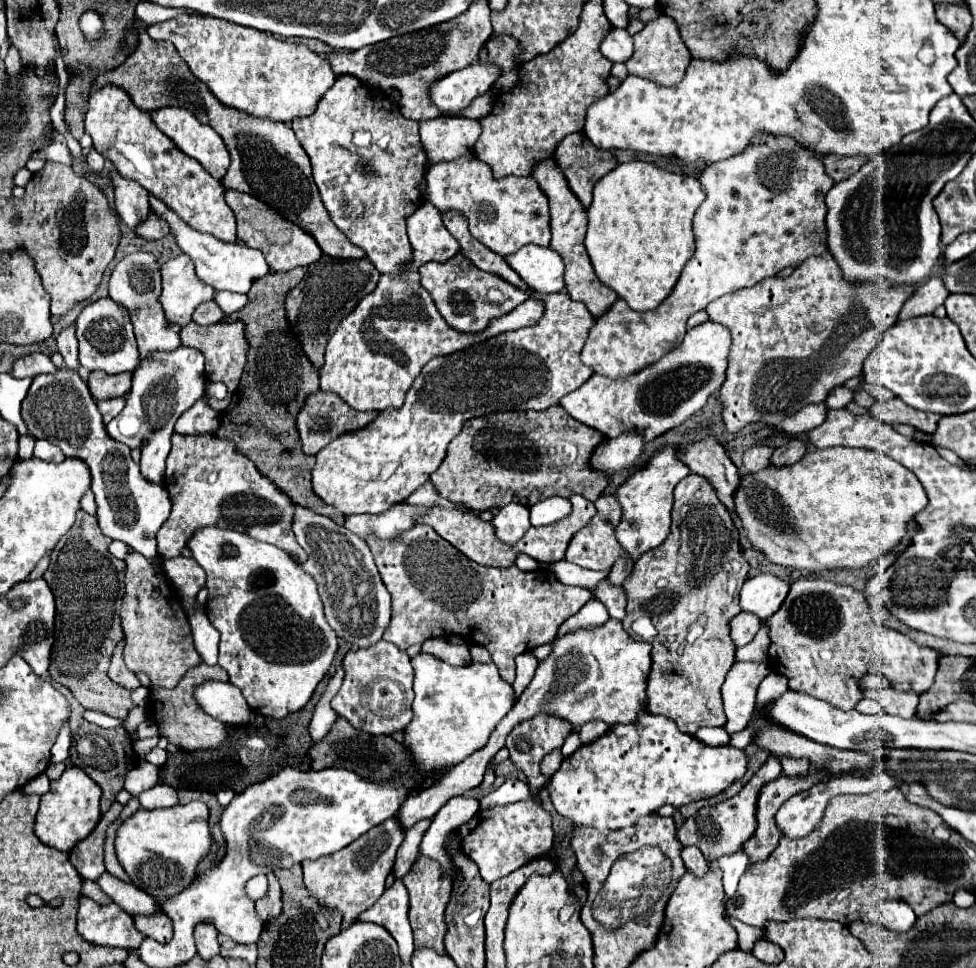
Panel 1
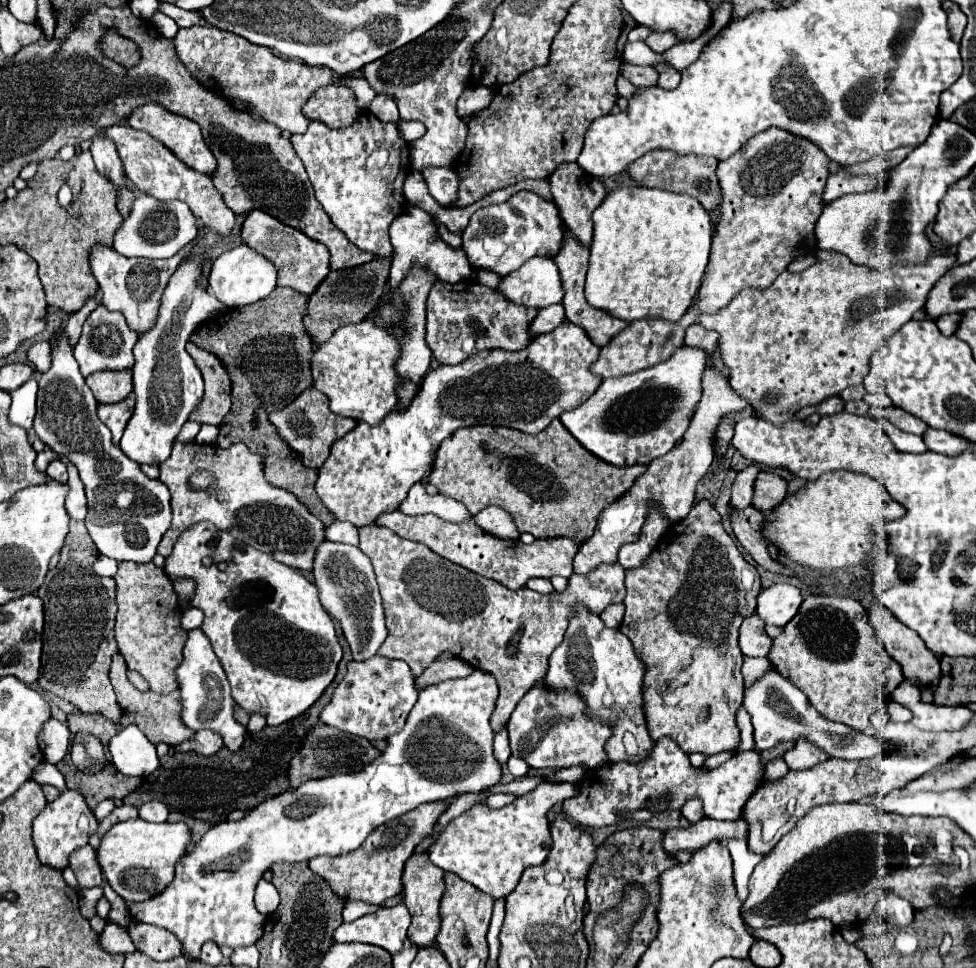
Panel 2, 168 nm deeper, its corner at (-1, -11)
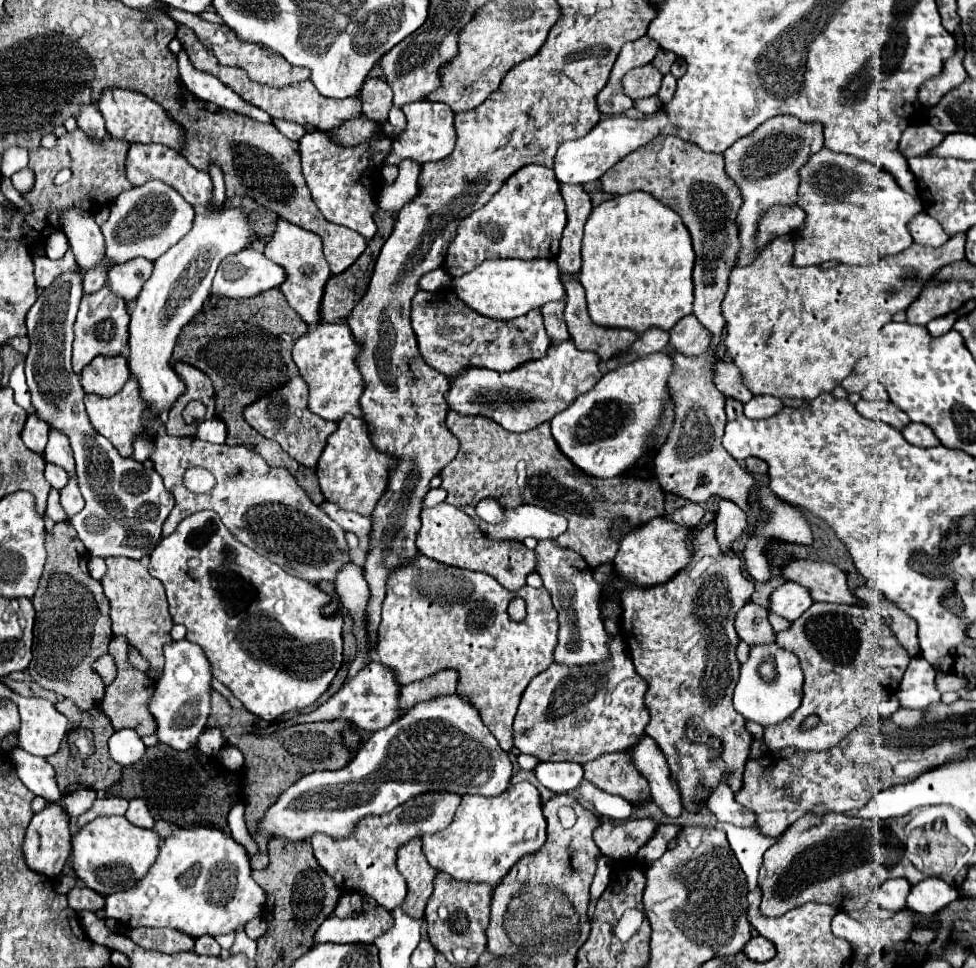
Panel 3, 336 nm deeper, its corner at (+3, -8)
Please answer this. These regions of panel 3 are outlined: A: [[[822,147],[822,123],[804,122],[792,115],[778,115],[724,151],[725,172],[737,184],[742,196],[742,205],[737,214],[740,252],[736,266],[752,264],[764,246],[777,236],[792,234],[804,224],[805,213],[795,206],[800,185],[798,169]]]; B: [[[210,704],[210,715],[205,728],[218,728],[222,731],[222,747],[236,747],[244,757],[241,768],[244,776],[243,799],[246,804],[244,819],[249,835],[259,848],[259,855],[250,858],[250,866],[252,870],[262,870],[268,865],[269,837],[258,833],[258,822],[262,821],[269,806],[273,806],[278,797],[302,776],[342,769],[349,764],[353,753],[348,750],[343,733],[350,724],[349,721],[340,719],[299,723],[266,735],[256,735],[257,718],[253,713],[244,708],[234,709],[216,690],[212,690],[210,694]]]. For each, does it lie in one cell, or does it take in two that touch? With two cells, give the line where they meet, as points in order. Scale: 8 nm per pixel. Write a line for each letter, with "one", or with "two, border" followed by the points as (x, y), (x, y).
A: two, border (794, 206), (773, 205), (759, 219), (753, 237), (754, 243), (761, 248)
B: one

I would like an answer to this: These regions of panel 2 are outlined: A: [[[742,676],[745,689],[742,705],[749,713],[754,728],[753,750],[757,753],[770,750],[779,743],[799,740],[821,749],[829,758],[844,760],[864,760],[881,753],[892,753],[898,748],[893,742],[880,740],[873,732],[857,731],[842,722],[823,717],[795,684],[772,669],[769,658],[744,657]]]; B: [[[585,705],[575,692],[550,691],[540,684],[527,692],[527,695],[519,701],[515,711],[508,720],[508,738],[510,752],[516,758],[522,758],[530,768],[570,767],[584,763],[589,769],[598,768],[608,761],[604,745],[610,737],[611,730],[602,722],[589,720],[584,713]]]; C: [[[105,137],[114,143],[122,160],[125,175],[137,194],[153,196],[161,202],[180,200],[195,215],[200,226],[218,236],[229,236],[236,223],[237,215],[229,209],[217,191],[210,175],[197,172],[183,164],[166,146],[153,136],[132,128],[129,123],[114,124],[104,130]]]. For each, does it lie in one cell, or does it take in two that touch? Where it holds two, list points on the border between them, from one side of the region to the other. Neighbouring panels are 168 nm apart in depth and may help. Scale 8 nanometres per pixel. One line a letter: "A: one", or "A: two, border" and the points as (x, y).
A: two, border (772, 669), (758, 679), (745, 690)
B: one
C: one

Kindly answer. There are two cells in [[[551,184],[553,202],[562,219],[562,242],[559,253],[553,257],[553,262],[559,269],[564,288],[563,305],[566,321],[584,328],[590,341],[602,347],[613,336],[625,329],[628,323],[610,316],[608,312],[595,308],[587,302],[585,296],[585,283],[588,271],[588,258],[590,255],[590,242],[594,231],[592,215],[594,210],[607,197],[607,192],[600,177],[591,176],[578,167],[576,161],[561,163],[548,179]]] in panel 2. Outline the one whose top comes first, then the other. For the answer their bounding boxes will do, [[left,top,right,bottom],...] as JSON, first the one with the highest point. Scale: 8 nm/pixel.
[[548,161,608,247],[553,225,628,347]]

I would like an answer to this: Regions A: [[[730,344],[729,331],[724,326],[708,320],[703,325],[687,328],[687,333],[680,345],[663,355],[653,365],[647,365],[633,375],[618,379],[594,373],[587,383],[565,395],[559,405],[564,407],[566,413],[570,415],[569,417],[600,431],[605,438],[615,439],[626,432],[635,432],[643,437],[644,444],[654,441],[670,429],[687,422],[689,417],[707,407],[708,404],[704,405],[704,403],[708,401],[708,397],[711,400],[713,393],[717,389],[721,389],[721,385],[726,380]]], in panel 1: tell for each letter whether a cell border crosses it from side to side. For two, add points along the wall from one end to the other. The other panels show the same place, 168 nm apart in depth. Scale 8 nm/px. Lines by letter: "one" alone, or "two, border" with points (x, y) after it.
A: one

